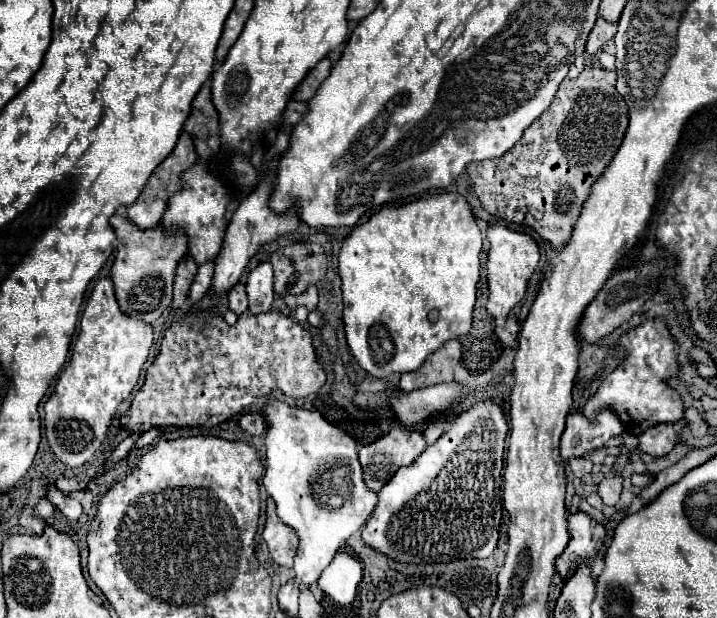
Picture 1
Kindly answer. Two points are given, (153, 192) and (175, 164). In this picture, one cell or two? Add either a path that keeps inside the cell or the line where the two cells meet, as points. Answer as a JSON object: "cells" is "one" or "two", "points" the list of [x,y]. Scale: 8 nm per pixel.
{"cells":"one","points":[[166,176]]}

